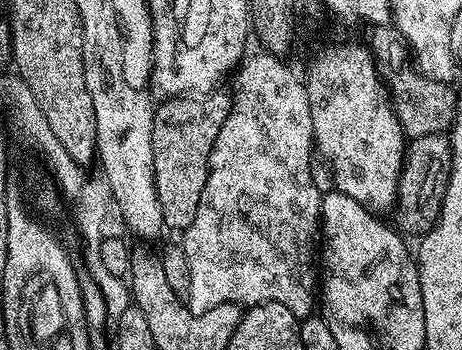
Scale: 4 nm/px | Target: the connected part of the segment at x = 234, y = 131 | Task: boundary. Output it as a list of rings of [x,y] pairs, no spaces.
[[[269,53],[247,54],[242,62],[238,64],[233,72],[234,91],[230,101],[230,112],[220,125],[220,134],[216,136],[216,145],[212,145],[210,154],[210,172],[204,185],[204,193],[200,193],[200,209],[196,209],[196,218],[192,225],[188,225],[186,231],[181,232],[180,246],[184,253],[188,253],[188,266],[192,268],[192,289],[190,295],[185,299],[186,308],[192,313],[208,313],[208,309],[219,307],[225,303],[237,303],[239,305],[253,305],[255,303],[279,303],[284,305],[301,321],[311,314],[310,311],[316,307],[316,247],[314,242],[320,239],[320,220],[322,217],[323,192],[318,191],[314,184],[314,167],[310,162],[316,159],[316,148],[314,145],[314,130],[312,129],[312,113],[308,109],[308,93],[305,82],[298,79],[290,72],[285,58]]]

